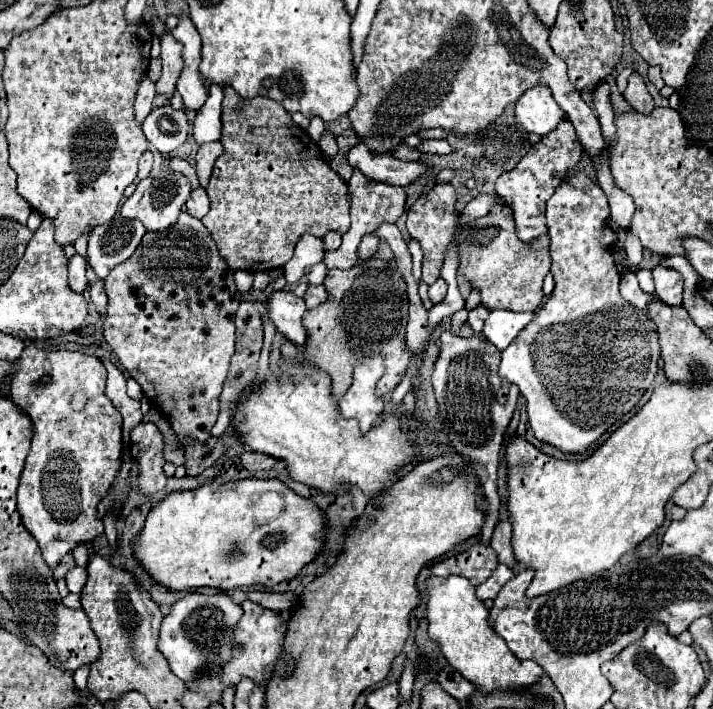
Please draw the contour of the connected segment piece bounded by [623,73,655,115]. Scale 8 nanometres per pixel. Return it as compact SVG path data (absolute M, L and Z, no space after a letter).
M633 73L633 75L629 77L629 83L627 83L627 89L623 91L623 97L625 97L625 101L627 101L635 111L639 111L639 113L643 113L643 115L649 115L649 113L655 109L653 99L651 99L651 95L647 93L645 81L643 81L643 77L641 77L639 73Z

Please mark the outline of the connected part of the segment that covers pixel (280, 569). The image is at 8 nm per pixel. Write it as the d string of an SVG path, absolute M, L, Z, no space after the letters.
M241 479L241 481L233 481L233 483L223 483L223 485L209 483L209 485L201 485L197 489L191 489L191 491L177 491L177 493L165 495L149 511L143 529L131 539L131 547L133 547L133 557L137 559L137 563L155 579L155 583L159 583L161 587L165 587L169 591L189 591L193 587L215 587L221 591L229 591L233 587L251 587L251 585L275 587L281 581L289 581L289 579L297 577L299 571L307 563L315 561L315 557L323 551L325 537L327 537L327 515L311 499L297 495L279 479Z

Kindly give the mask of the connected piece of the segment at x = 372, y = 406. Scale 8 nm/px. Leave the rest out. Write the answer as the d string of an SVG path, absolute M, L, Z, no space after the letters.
M381 355L359 359L355 365L353 385L349 387L349 391L339 401L341 415L345 419L357 417L363 433L367 433L377 423L379 415L383 413L385 401L375 391L383 373L385 373L385 365L383 365Z

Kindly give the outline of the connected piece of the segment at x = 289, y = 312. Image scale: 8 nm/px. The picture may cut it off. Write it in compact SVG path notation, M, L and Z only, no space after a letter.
M277 291L271 295L269 303L265 303L265 311L285 339L305 345L307 333L303 327L303 315L307 307L303 299L295 297L291 291Z

